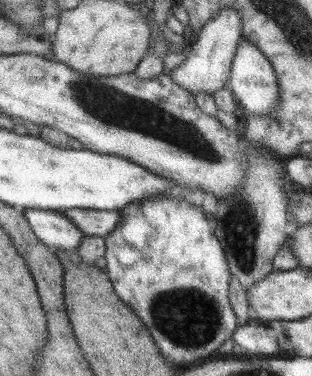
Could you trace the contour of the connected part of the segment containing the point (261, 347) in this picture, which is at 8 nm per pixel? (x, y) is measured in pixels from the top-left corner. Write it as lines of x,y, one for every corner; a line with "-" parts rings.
251,321
239,325
231,335
233,345
239,345
246,355
272,355
278,351
278,344
274,338
266,334
266,325

